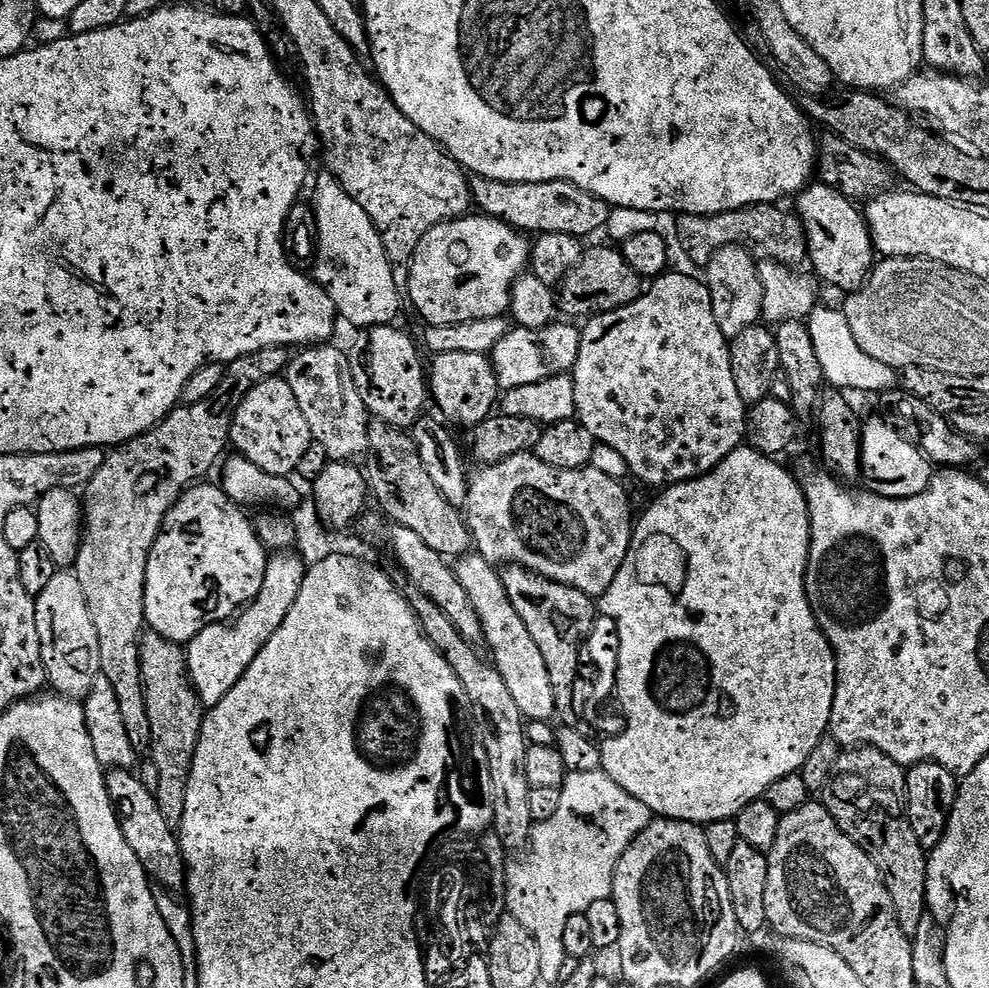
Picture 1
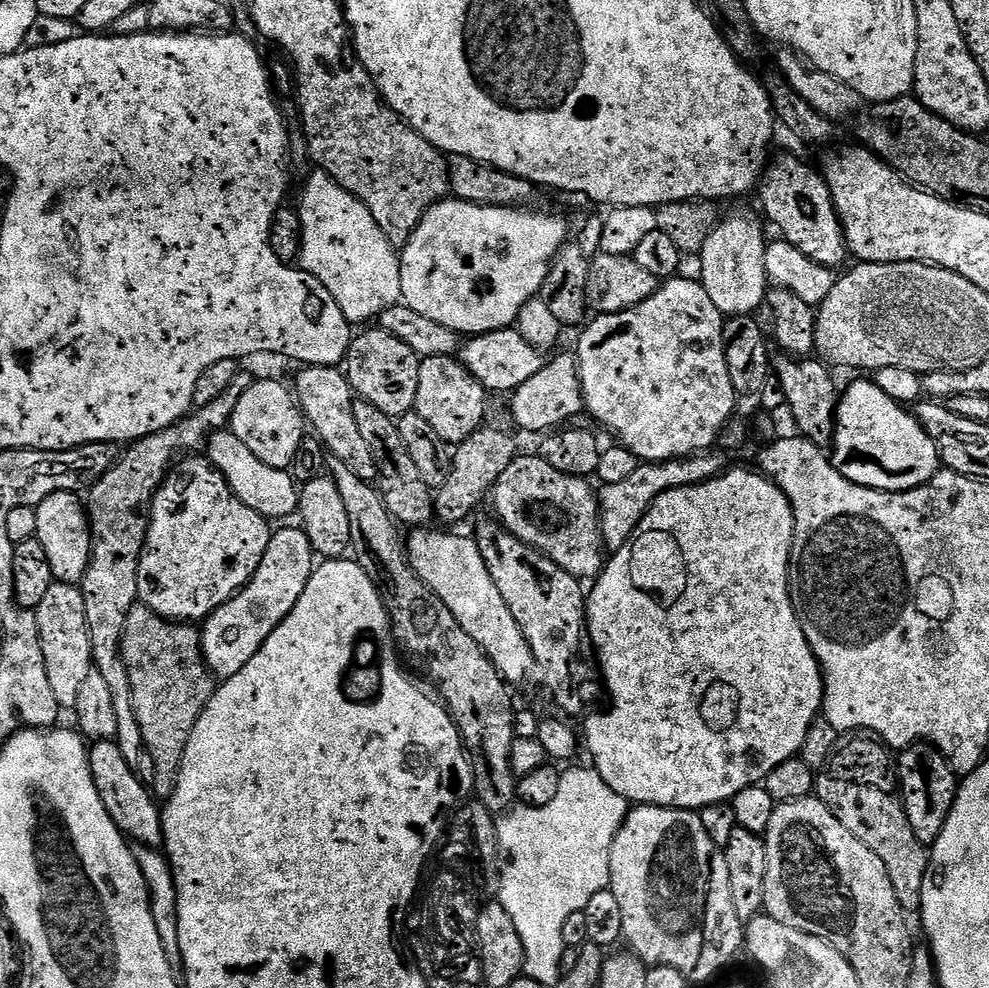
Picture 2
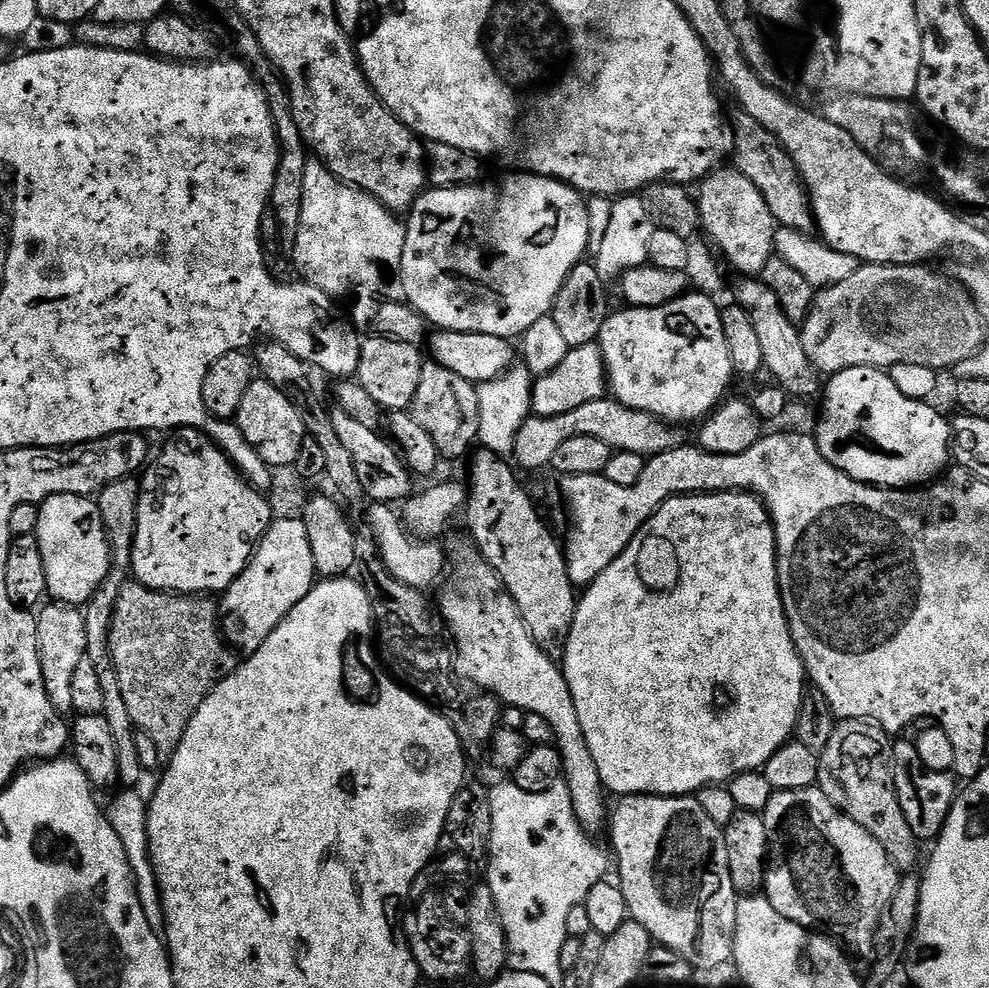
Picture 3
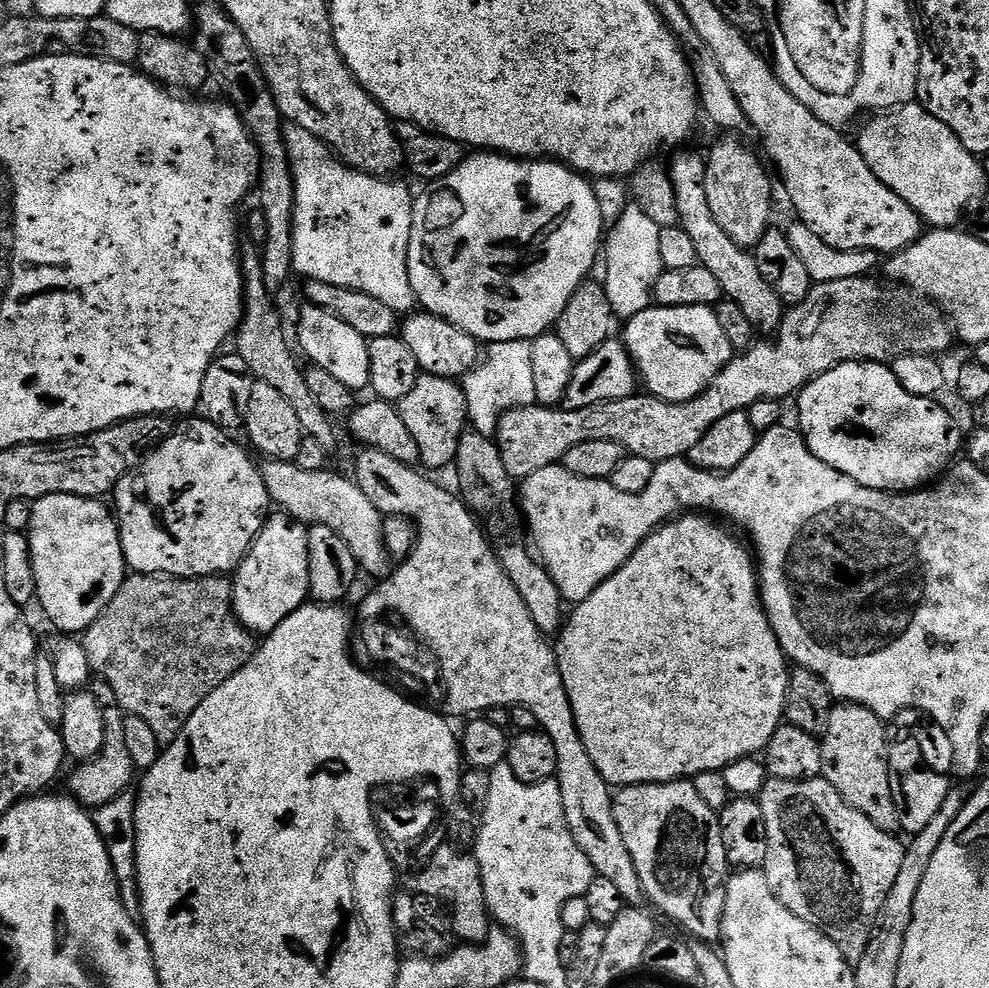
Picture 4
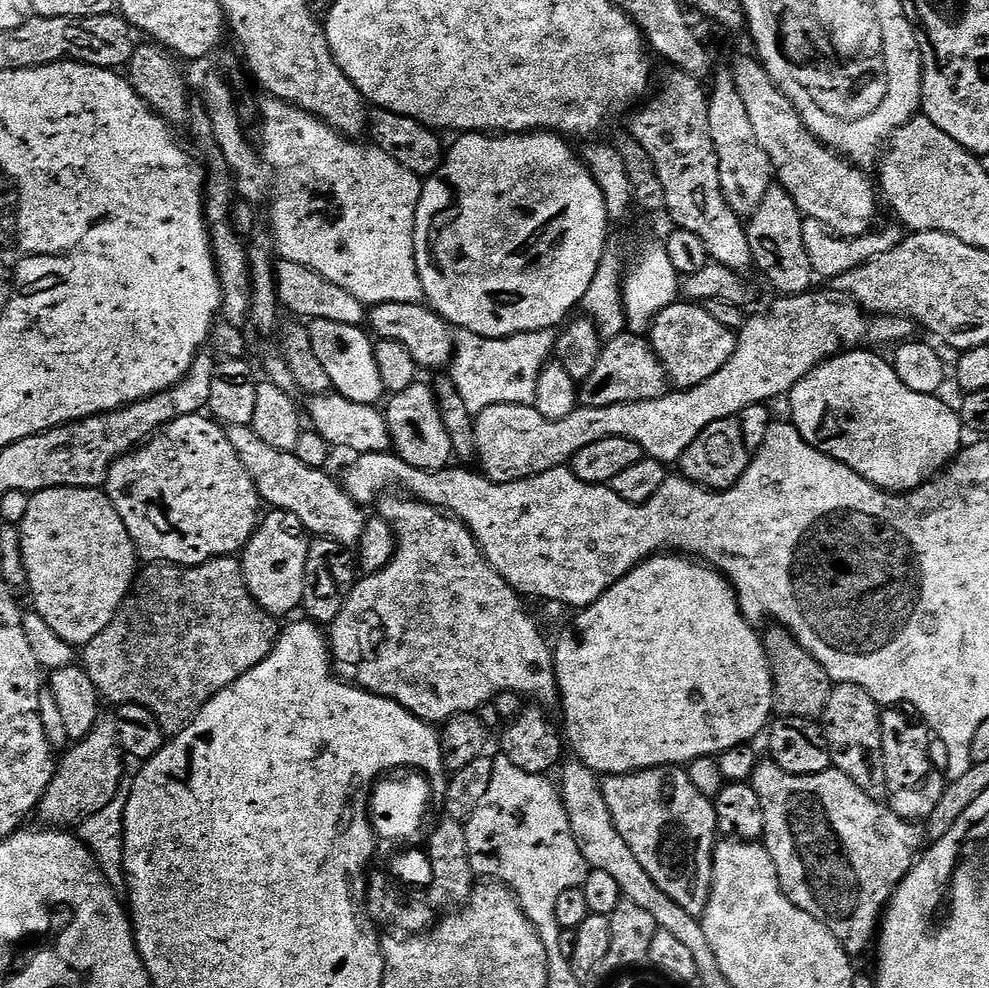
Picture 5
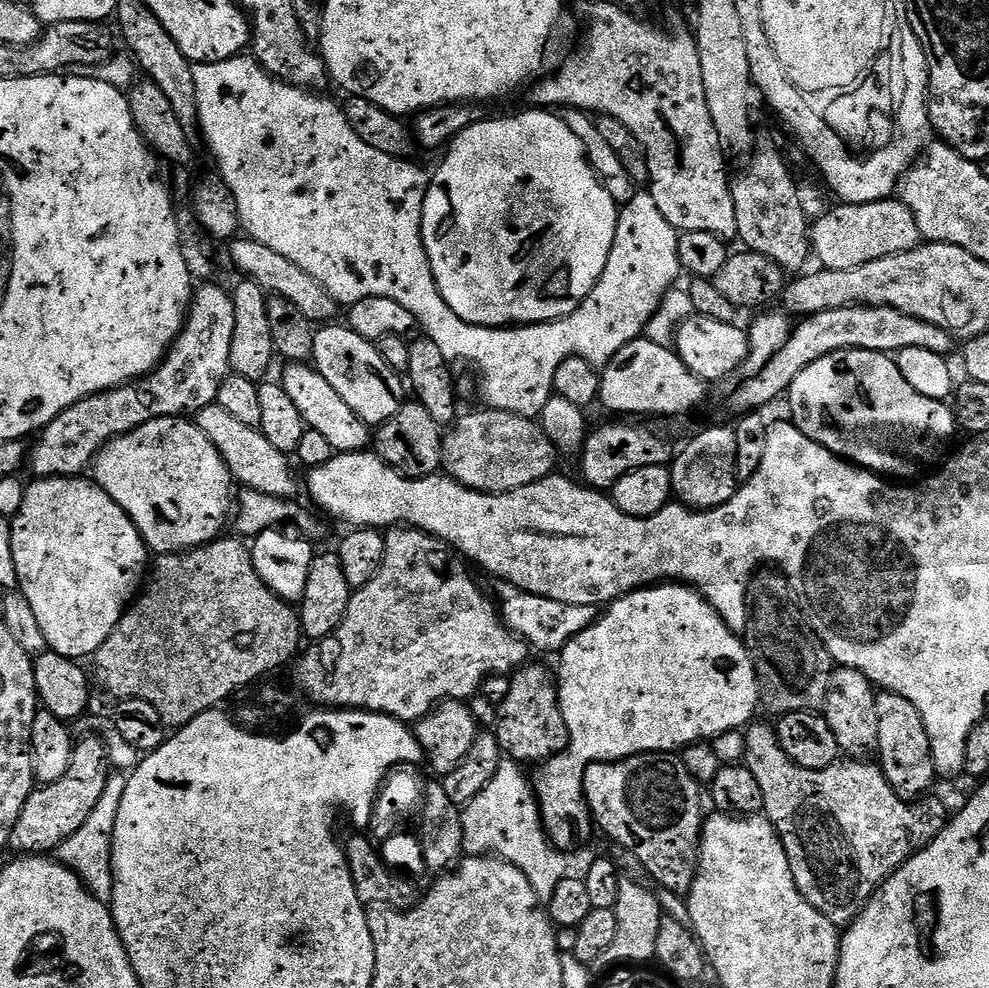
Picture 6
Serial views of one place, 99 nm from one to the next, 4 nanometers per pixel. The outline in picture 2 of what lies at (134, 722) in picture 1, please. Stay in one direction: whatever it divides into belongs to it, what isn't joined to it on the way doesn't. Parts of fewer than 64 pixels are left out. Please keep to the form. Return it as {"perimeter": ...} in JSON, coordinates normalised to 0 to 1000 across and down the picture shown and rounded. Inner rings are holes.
{"perimeter":[[[247,374],[240,376],[237,387],[216,407],[191,417],[182,424],[181,429],[130,448],[127,453],[129,459],[126,462],[124,459],[118,465],[117,471],[91,495],[88,499],[89,506],[87,502],[89,529],[93,531],[93,564],[80,596],[87,609],[87,634],[91,638],[93,670],[96,679],[103,682],[112,704],[115,705],[115,719],[119,728],[117,750],[126,767],[134,775],[141,772],[146,756],[143,736],[140,735],[139,724],[135,723],[131,682],[127,682],[121,655],[123,642],[127,638],[127,626],[131,617],[140,611],[140,573],[142,560],[146,558],[146,546],[150,539],[150,521],[154,516],[154,506],[179,463],[183,460],[201,459],[216,435],[232,432],[237,411],[241,411],[241,403],[245,403],[245,399],[249,399],[249,395],[253,395],[256,388],[257,381]]]}

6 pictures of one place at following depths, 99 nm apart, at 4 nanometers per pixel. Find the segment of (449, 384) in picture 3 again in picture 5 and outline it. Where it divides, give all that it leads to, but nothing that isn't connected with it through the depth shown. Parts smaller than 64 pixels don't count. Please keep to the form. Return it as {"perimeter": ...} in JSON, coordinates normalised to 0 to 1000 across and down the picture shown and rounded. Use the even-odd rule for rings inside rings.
{"perimeter":[[[419,388],[411,395],[399,398],[391,409],[394,443],[401,462],[406,463],[415,472],[432,478],[447,476],[458,469],[455,439],[451,439],[451,427],[448,426],[445,407],[436,388]]]}

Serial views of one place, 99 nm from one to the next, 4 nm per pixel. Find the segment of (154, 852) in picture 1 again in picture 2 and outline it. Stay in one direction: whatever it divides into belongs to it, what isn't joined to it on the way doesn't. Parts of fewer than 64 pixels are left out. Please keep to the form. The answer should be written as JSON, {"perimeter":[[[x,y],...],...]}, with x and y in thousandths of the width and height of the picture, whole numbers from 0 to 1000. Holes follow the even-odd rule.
{"perimeter":[[[96,750],[90,756],[89,770],[95,796],[99,796],[99,808],[103,808],[103,816],[107,816],[107,824],[111,824],[111,828],[130,851],[147,858],[161,859],[166,852],[163,815],[156,809],[151,795],[126,767],[118,750]]]}

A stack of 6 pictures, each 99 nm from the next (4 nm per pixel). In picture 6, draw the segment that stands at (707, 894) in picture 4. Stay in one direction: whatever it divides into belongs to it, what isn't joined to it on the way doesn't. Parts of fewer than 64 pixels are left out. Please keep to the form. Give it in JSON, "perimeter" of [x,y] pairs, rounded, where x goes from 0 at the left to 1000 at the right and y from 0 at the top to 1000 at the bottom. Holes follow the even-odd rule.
{"perimeter":[[[654,761],[653,763],[645,763],[638,765],[632,769],[618,769],[617,771],[604,771],[596,773],[593,783],[590,784],[590,806],[595,809],[595,816],[599,820],[601,834],[604,839],[607,838],[620,850],[623,854],[628,854],[661,890],[668,896],[670,902],[683,903],[685,905],[694,905],[700,900],[700,894],[704,888],[704,881],[708,877],[708,843],[714,829],[714,821],[712,822],[712,810],[708,807],[710,795],[700,786],[698,779],[694,779],[691,768],[687,764],[677,761]]]}

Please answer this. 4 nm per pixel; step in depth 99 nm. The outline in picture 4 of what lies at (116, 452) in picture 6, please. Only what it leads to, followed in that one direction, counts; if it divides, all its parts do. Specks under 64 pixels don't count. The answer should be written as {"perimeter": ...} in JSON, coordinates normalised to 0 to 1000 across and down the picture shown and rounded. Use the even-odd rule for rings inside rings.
{"perimeter":[[[190,423],[186,430],[179,432],[173,441],[169,441],[163,449],[159,449],[147,461],[146,467],[135,475],[129,478],[119,488],[115,499],[115,521],[121,531],[121,548],[123,549],[123,561],[125,568],[129,570],[130,576],[134,580],[144,583],[181,583],[184,587],[191,587],[197,583],[224,583],[228,581],[238,580],[247,567],[248,561],[255,556],[259,543],[265,536],[267,527],[273,521],[273,507],[267,480],[262,469],[251,463],[252,454],[246,448],[238,449],[234,445],[232,438],[228,434],[216,431],[211,425],[205,423]]]}

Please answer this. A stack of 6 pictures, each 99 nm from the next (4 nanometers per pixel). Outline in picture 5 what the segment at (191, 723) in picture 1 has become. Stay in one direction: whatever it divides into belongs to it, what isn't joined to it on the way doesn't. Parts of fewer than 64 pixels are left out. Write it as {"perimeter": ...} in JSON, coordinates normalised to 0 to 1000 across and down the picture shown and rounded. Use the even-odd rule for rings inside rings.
{"perimeter":[[[219,563],[218,566],[210,567],[207,571],[191,575],[186,575],[183,571],[150,571],[147,576],[147,579],[145,576],[139,582],[133,598],[125,606],[125,612],[118,617],[111,634],[107,634],[107,638],[103,638],[103,642],[99,642],[89,652],[84,653],[83,675],[108,712],[110,709],[113,715],[123,713],[148,715],[148,719],[152,719],[152,723],[156,723],[156,727],[160,727],[160,735],[164,735],[166,742],[177,743],[183,741],[202,722],[204,715],[208,715],[208,711],[212,711],[212,706],[216,706],[216,702],[220,702],[224,698],[229,698],[229,694],[241,690],[241,686],[245,686],[245,682],[249,682],[249,678],[257,678],[257,674],[261,674],[261,670],[269,667],[277,658],[279,647],[283,645],[285,636],[284,633],[279,633],[282,632],[280,624],[273,622],[253,601],[247,588],[246,570],[239,563]]]}

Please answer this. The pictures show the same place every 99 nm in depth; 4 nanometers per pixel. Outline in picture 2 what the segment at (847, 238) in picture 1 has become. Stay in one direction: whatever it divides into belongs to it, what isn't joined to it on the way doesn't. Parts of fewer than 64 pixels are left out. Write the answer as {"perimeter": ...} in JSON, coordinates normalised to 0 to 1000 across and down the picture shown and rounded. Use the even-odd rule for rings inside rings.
{"perimeter":[[[785,158],[780,159],[779,165],[774,169],[772,177],[768,179],[766,195],[768,194],[768,206],[772,210],[772,215],[777,218],[776,226],[786,231],[788,238],[799,249],[811,253],[815,261],[823,261],[831,269],[842,273],[848,272],[848,267],[853,262],[858,262],[859,256],[857,246],[853,244],[853,231],[849,228],[849,222],[845,216],[845,210],[841,203],[841,193],[832,177],[825,174],[817,166],[812,166],[805,158]]]}

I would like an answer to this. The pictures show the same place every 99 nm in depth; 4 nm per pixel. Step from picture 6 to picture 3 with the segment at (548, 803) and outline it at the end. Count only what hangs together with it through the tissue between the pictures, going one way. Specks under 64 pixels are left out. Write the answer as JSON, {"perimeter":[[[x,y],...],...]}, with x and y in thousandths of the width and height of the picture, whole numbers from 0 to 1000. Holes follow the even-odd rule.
{"perimeter":[[[741,496],[741,497],[739,497],[739,498],[722,498],[722,499],[719,499],[719,500],[697,500],[697,501],[694,501],[694,502],[683,502],[683,503],[681,503],[681,504],[677,504],[677,505],[676,505],[676,506],[675,506],[675,507],[674,507],[674,508],[672,508],[672,510],[671,510],[671,511],[670,511],[670,512],[669,512],[669,513],[668,513],[668,514],[664,514],[664,515],[663,515],[663,519],[662,519],[662,520],[661,520],[661,521],[660,521],[660,522],[659,522],[659,523],[658,523],[658,524],[656,524],[656,525],[655,525],[655,526],[654,526],[654,528],[653,528],[653,529],[652,529],[652,530],[651,530],[651,531],[650,531],[650,532],[649,532],[649,536],[645,536],[645,540],[641,540],[641,545],[640,545],[640,546],[639,546],[639,548],[638,548],[638,549],[637,549],[637,553],[633,553],[633,557],[629,557],[629,561],[625,561],[625,565],[621,565],[621,569],[617,569],[617,573],[613,573],[613,577],[609,577],[609,581],[605,581],[605,585],[604,585],[604,586],[603,586],[603,587],[602,587],[602,588],[601,588],[601,590],[599,590],[599,591],[596,591],[596,592],[594,592],[594,594],[592,594],[592,595],[590,595],[590,596],[589,596],[589,599],[588,599],[588,602],[587,602],[587,603],[586,603],[586,604],[585,604],[585,606],[583,606],[583,609],[582,609],[582,620],[581,620],[581,621],[580,621],[580,630],[579,630],[579,631],[578,631],[578,633],[577,633],[577,634],[576,634],[576,646],[572,646],[572,654],[571,654],[571,655],[570,655],[570,658],[569,658],[569,661],[568,661],[568,679],[569,679],[569,682],[570,682],[570,685],[571,685],[571,686],[572,686],[572,694],[576,694],[576,706],[580,706],[580,719],[584,719],[584,731],[585,731],[585,732],[586,732],[586,733],[587,733],[587,734],[588,734],[588,735],[589,735],[589,737],[592,737],[592,738],[594,738],[594,737],[595,737],[595,736],[596,736],[596,733],[597,733],[597,731],[598,731],[598,729],[619,729],[619,794],[618,794],[618,789],[617,789],[617,798],[618,798],[618,801],[619,801],[619,798],[620,798],[620,800],[621,800],[621,801],[623,801],[623,803],[622,803],[622,805],[623,805],[623,806],[624,806],[624,807],[628,807],[628,806],[699,806],[699,805],[701,805],[701,804],[703,804],[703,803],[704,803],[704,802],[705,802],[705,801],[706,801],[706,800],[710,800],[710,799],[711,799],[711,798],[715,798],[715,797],[716,797],[716,795],[717,795],[717,794],[731,794],[731,795],[735,795],[735,793],[736,793],[736,790],[738,790],[738,789],[740,789],[740,788],[742,788],[742,786],[744,786],[744,785],[745,785],[745,784],[746,784],[746,783],[754,783],[754,782],[755,782],[755,781],[762,781],[762,780],[765,780],[765,779],[768,779],[768,778],[771,778],[771,775],[772,775],[772,772],[774,772],[774,771],[776,771],[776,769],[777,769],[777,768],[779,768],[779,767],[780,767],[780,766],[781,766],[781,764],[782,764],[782,763],[784,763],[784,762],[785,762],[785,761],[786,761],[786,760],[787,760],[787,759],[788,759],[788,757],[789,757],[789,756],[791,756],[791,755],[792,755],[792,753],[795,753],[795,752],[798,752],[798,750],[800,750],[800,749],[801,749],[801,748],[802,748],[802,745],[803,745],[803,742],[804,742],[804,740],[805,740],[805,732],[806,732],[806,731],[807,731],[807,723],[808,723],[808,722],[809,722],[809,720],[810,720],[810,719],[811,719],[811,711],[812,711],[812,710],[813,710],[813,701],[814,701],[814,699],[815,699],[815,681],[814,681],[814,679],[813,679],[813,671],[812,671],[812,670],[811,670],[811,666],[810,666],[810,665],[809,665],[809,663],[808,663],[808,662],[807,662],[807,661],[805,661],[805,655],[804,655],[804,654],[803,654],[803,648],[802,648],[802,646],[801,646],[801,643],[800,643],[800,642],[799,642],[799,636],[798,636],[798,634],[797,634],[797,627],[796,627],[796,626],[795,626],[795,621],[794,621],[794,620],[793,620],[793,614],[792,614],[792,613],[791,613],[791,605],[790,605],[790,604],[789,604],[789,594],[788,594],[788,593],[787,593],[787,579],[786,579],[786,577],[785,577],[785,537],[784,537],[784,536],[783,536],[783,532],[782,532],[782,531],[781,531],[781,525],[779,525],[779,524],[778,524],[778,522],[777,522],[777,518],[776,518],[776,517],[775,517],[775,516],[774,516],[774,515],[772,515],[772,510],[771,510],[771,508],[769,508],[769,507],[768,507],[768,503],[767,503],[767,502],[762,502],[762,501],[760,501],[760,499],[759,499],[759,498],[757,498],[757,497],[755,497],[755,496]]]}

